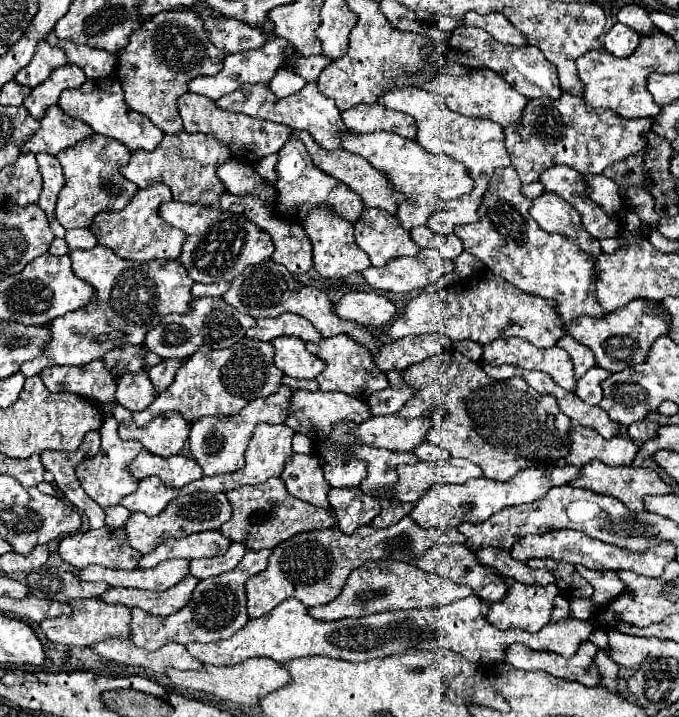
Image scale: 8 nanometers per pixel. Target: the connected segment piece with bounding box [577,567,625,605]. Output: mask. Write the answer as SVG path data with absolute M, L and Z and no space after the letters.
M577 567L577 571L583 579L587 579L593 585L595 593L593 593L591 601L595 605L607 605L625 587L625 583L619 579L617 571L587 571L587 567Z

